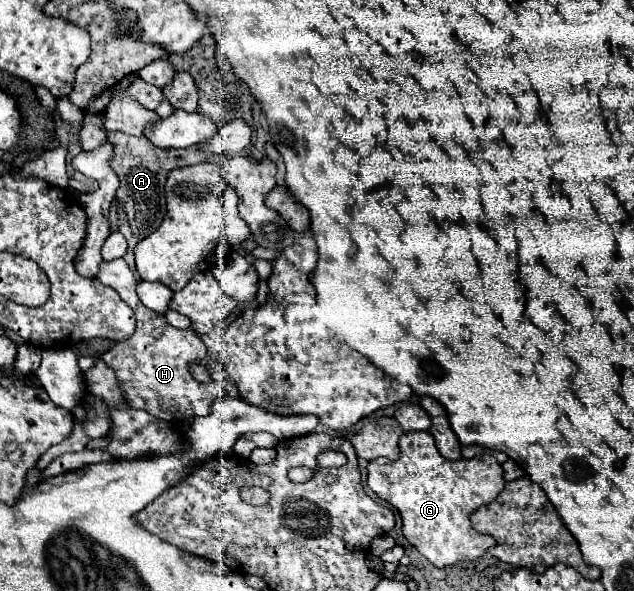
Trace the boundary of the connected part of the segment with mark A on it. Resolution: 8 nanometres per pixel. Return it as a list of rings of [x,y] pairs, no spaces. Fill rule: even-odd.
[[[110,132],[108,142],[114,146],[114,156],[112,156],[112,170],[120,178],[120,186],[116,190],[116,198],[124,202],[126,206],[126,216],[128,224],[138,240],[144,240],[148,234],[152,234],[164,220],[166,216],[166,198],[164,198],[164,182],[170,170],[180,166],[190,166],[196,162],[206,160],[204,154],[196,154],[192,158],[190,150],[160,150],[152,146],[144,136],[130,136],[124,132]]]

